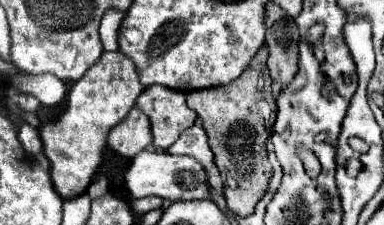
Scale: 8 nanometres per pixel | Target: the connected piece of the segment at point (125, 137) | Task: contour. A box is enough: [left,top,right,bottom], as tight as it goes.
[107,106,153,158]

